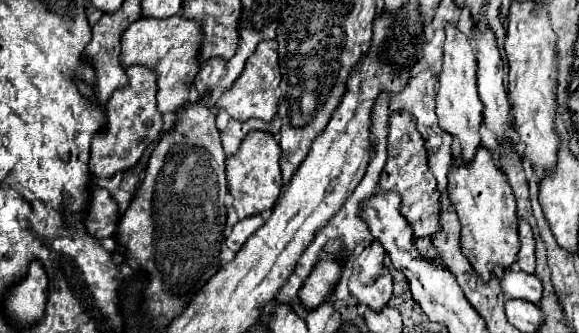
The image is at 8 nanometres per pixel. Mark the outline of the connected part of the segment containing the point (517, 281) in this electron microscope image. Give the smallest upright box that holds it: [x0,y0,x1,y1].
[500,269,544,305]

